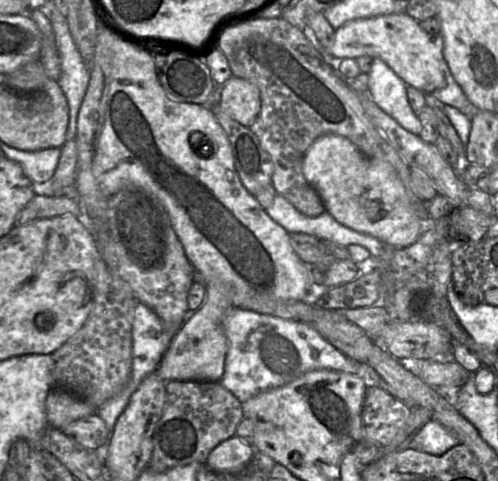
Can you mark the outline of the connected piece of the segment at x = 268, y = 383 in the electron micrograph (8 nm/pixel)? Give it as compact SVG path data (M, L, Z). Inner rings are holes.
M232 309L224 317L223 328L228 349L219 382L241 403L312 370L330 369L359 376L359 363L344 355L306 323L247 309Z

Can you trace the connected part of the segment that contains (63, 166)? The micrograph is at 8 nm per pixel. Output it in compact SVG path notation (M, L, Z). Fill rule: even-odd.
M75 139L66 141L60 149L61 154L53 176L47 182L35 184L35 193L53 196L65 187L75 183L77 171L77 145Z

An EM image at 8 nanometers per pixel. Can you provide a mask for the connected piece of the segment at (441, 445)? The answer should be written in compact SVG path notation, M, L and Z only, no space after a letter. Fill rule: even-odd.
M431 420L411 437L407 448L438 456L458 444L459 440L452 432Z

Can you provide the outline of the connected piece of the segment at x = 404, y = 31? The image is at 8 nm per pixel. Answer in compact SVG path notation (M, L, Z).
M406 12L348 21L335 30L332 46L324 50L311 28L306 26L303 31L306 38L321 54L325 51L333 58L339 59L356 59L363 55L380 58L407 86L413 86L444 104L456 107L471 120L479 111L467 98L449 69L443 56L444 40L441 32L427 33L420 27L419 21Z

